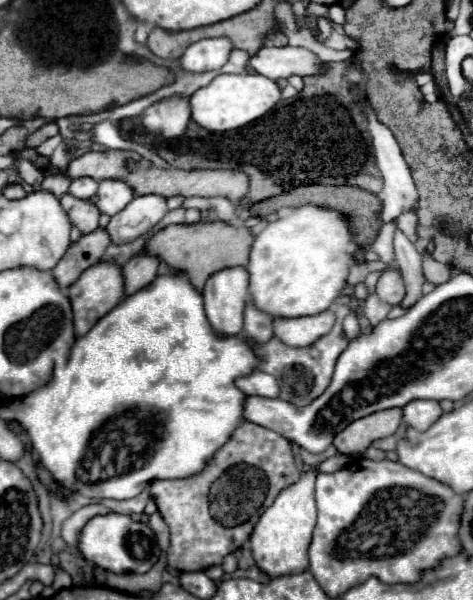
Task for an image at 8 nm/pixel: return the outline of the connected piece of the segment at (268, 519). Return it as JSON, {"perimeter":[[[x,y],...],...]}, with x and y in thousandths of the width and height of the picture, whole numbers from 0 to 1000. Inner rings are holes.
{"perimeter":[[[706,758],[677,773],[672,782],[643,785],[634,798],[605,815],[588,822],[579,838],[554,855],[545,865],[529,908],[533,908],[533,925],[541,942],[567,955],[571,962],[592,962],[609,955],[634,955],[651,945],[651,908],[660,898],[660,885],[668,875],[668,835],[664,835],[664,798],[672,788],[704,788],[732,778],[740,768],[736,758]]]}

